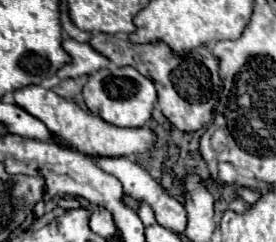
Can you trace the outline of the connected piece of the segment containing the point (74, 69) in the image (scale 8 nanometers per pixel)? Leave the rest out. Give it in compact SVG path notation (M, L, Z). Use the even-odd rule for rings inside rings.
M64 40L62 48L72 58L58 70L58 78L80 78L92 72L98 72L108 66L108 60L100 56L90 44L80 44L76 40Z

